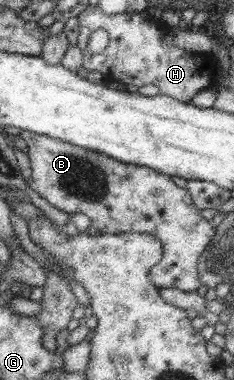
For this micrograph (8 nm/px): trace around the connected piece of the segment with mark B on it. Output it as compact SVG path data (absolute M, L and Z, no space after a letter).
M21 131L19 136L24 139L28 148L27 156L31 174L28 176L27 184L40 197L64 213L82 213L90 219L90 225L98 229L98 233L136 232L150 234L159 239L163 243L163 257L158 266L150 269L151 282L158 289L174 287L184 292L202 291L198 274L199 257L210 243L214 229L208 221L200 219L191 195L188 195L184 188L176 186L170 176L164 175L163 172L152 171L148 167L122 163L99 151L74 146L59 139L52 139L47 135Z

